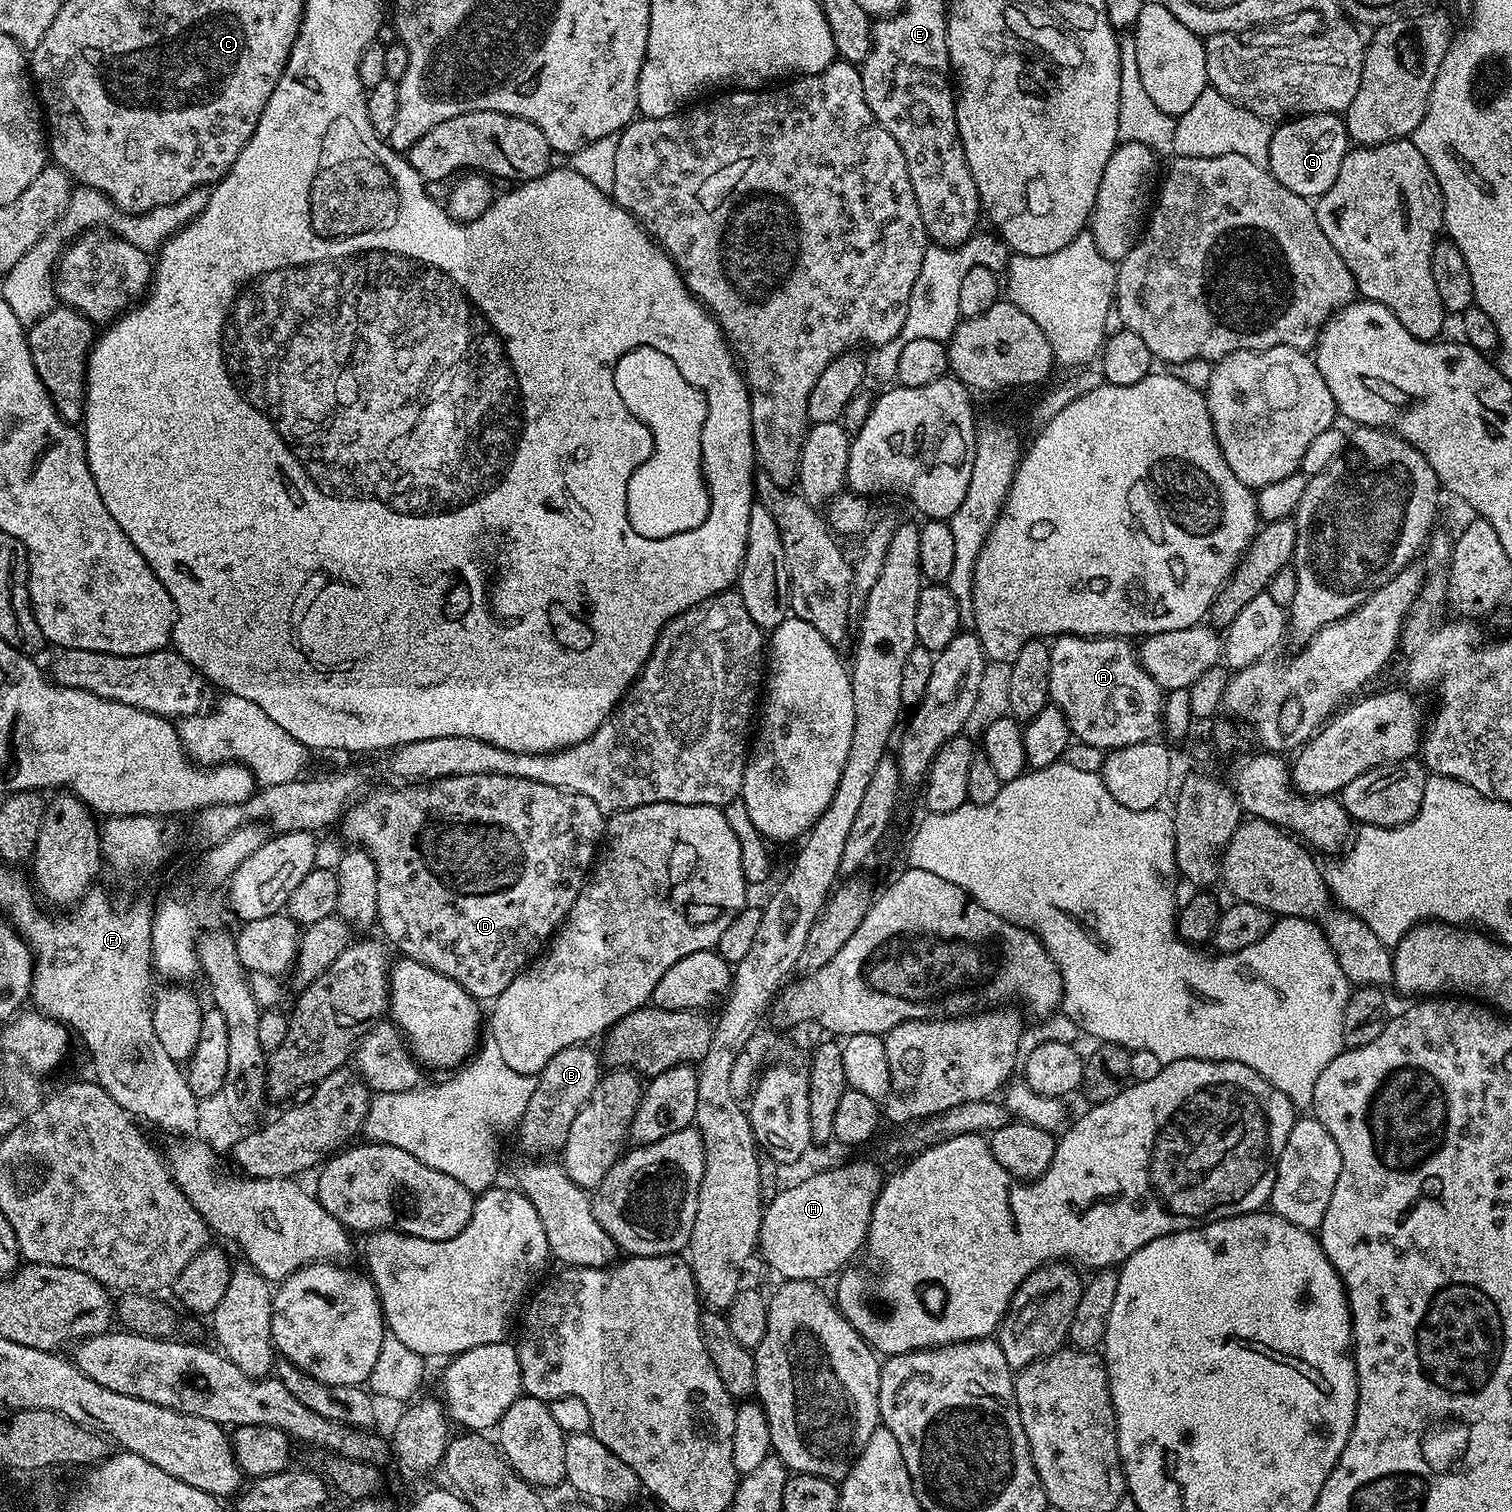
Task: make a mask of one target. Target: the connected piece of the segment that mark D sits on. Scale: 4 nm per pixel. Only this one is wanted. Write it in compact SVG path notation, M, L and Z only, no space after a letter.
M462 774L461 776L443 776L441 780L431 782L420 782L415 786L396 786L400 788L376 788L360 797L347 812L344 813L339 821L338 829L349 841L352 846L359 846L370 854L370 858L374 862L374 866L378 870L378 910L376 918L378 928L384 931L383 939L387 941L393 949L394 947L400 951L401 957L409 960L417 960L426 966L430 966L430 970L438 970L438 974L446 974L446 978L450 978L454 982L458 982L458 986L462 986L462 990L466 990L471 994L477 1002L491 1002L496 999L498 994L502 994L502 990L506 990L506 986L510 986L510 982L514 982L514 978L523 968L528 967L530 961L547 945L550 937L555 933L556 929L564 922L569 910L574 906L574 902L578 898L578 894L584 888L584 881L590 875L590 869L593 867L594 861L598 856L598 849L601 847L604 838L604 829L606 827L606 813L598 810L598 806L594 806L594 802L590 802L590 798L586 798L586 794L574 794L566 790L558 790L558 786L550 786L546 782L532 782L530 778L514 778L506 774Z

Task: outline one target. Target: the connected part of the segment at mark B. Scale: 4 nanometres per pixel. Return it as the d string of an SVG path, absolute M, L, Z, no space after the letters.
M577 1046L563 1048L546 1062L546 1066L536 1076L536 1089L526 1105L518 1125L520 1132L520 1148L529 1152L529 1157L544 1158L552 1151L563 1149L566 1134L570 1134L570 1125L582 1106L594 1094L594 1086L598 1086L602 1075L602 1060L591 1052L591 1047Z

